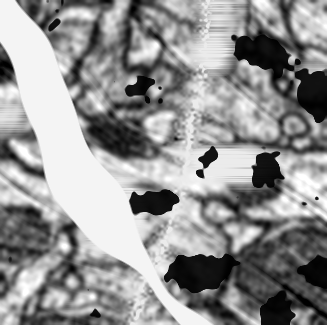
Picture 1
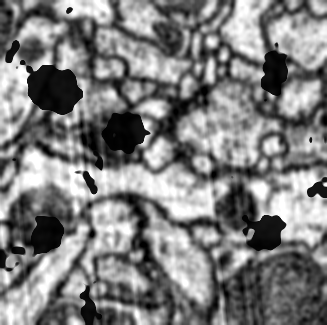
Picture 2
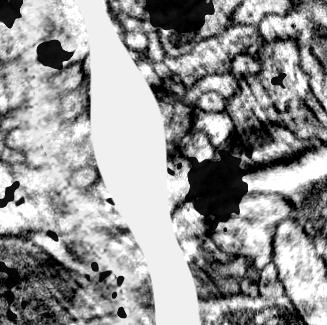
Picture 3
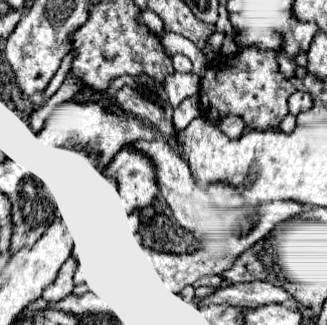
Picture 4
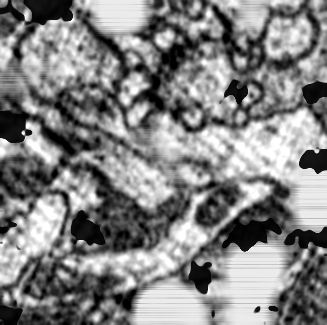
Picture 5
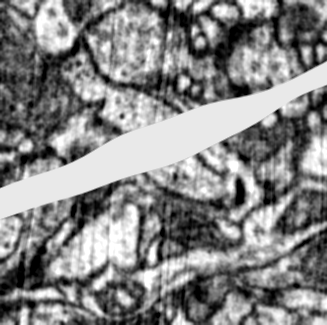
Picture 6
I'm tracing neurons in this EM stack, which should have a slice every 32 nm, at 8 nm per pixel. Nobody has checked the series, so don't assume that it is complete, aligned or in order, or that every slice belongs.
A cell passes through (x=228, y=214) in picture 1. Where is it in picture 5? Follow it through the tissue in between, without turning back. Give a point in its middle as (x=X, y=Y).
(x=191, y=174)

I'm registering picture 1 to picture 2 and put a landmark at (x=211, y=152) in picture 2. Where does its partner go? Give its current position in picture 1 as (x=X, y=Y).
(x=235, y=123)

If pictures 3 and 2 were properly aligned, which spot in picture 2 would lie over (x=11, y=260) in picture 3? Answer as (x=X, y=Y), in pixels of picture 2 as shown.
(x=287, y=267)

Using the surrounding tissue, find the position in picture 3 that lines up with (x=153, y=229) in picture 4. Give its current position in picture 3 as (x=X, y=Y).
(x=225, y=273)

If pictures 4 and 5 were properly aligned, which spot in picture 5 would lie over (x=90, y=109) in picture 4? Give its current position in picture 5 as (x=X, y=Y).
(x=35, y=122)

